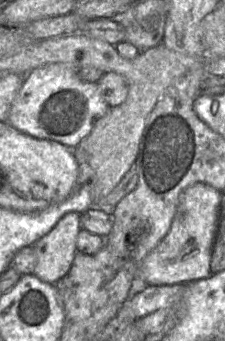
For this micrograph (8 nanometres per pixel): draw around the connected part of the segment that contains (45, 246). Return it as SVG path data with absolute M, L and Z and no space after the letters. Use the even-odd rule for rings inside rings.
M70 212L33 245L37 257L33 274L37 278L55 284L69 272L77 253L76 240L81 229L80 214Z

